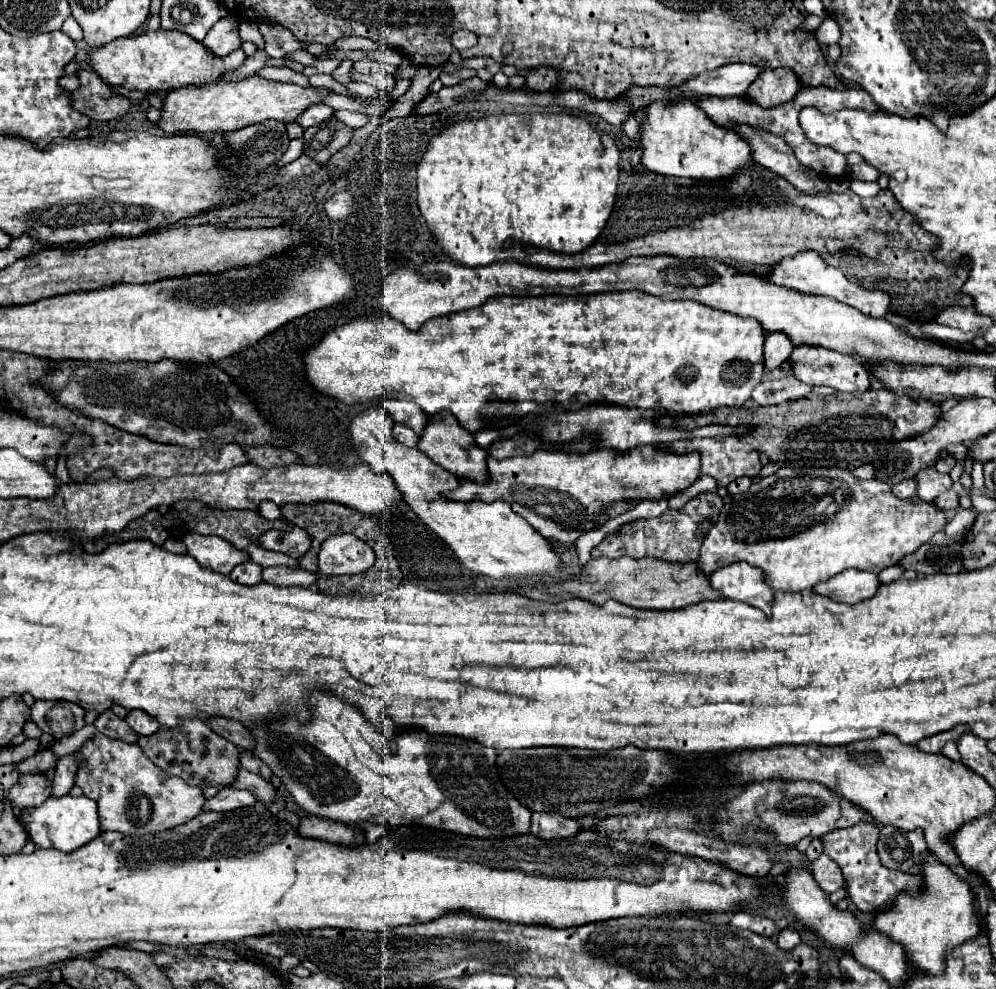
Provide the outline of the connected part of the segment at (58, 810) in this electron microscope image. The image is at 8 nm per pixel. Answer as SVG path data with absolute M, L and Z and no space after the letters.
M65 795L59 799L49 797L41 807L27 809L25 813L21 813L21 819L27 825L27 833L33 839L33 843L43 849L59 849L63 853L71 853L101 835L97 803L85 795L81 797Z

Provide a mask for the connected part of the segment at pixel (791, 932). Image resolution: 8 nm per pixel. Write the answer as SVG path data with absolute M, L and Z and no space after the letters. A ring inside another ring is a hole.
M785 927L785 929L779 933L779 941L777 941L777 945L779 945L781 949L793 949L799 941L801 941L799 933L797 933L795 929L791 929L791 927Z

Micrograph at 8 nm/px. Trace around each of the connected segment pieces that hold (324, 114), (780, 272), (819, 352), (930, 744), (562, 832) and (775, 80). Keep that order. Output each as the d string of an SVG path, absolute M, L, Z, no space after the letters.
M321 103L321 105L311 105L305 113L301 113L301 117L297 117L297 123L303 129L307 129L307 127L323 123L323 121L327 121L331 117L333 117L333 109L329 105L325 105L325 103Z
M803 251L803 253L795 253L791 257L781 259L777 265L771 267L771 273L767 275L767 279L775 285L783 285L783 287L789 287L789 289L795 289L801 293L833 297L841 303L847 303L847 305L859 309L865 315L871 315L871 317L883 317L889 311L889 301L891 301L889 293L869 291L869 289L863 289L863 287L851 283L839 269L827 265L817 251Z
M813 345L793 347L791 369L793 369L793 375L807 385L829 385L829 387L835 387L837 391L845 391L845 393L853 393L853 391L861 393L863 389L869 389L869 373L861 365L861 361L853 361L853 357L845 357L845 355L829 351L825 347L813 347Z
M963 725L963 727L959 727L957 731L945 731L945 733L937 733L937 735L933 735L933 737L927 737L925 741L919 741L917 743L917 747L921 749L921 751L925 751L925 753L939 753L941 751L941 747L947 743L947 741L957 741L959 737L961 737L961 733L963 731L969 731L969 727L967 725Z
M533 813L531 819L531 835L541 839L557 839L557 837L573 837L577 833L577 823L573 819L551 815L551 813Z
M765 69L749 87L749 97L763 107L775 107L791 101L803 85L791 69Z

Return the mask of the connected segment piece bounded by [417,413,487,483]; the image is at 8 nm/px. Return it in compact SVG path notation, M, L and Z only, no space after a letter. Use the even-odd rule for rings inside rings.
M439 413L439 415L427 417L427 425L425 425L425 429L423 429L421 437L419 437L417 449L423 451L437 465L451 471L453 475L469 477L469 479L475 479L477 483L485 483L487 451L477 449L473 445L473 435L467 429L461 429L461 425L457 425L457 419L451 413Z

